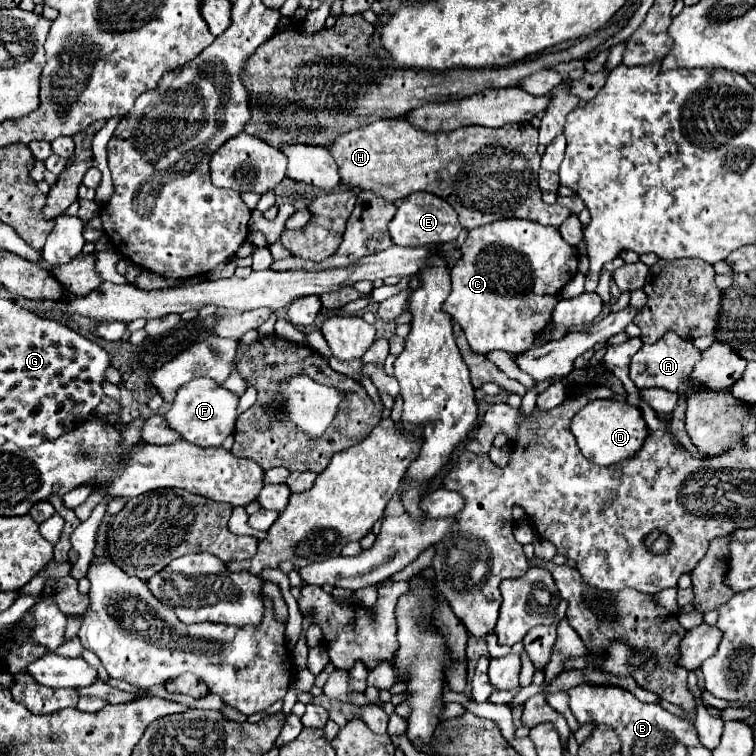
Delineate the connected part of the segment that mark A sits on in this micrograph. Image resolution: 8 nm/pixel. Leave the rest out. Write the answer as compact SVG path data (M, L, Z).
M665 332L663 338L659 338L655 344L643 344L641 350L631 358L631 380L637 388L665 388L671 392L677 392L679 386L689 382L689 376L695 368L695 364L701 360L701 350L687 338L677 336L675 332Z

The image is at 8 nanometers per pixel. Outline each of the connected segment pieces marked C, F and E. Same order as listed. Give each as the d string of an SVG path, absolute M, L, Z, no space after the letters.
M505 218L469 232L461 246L463 260L451 268L453 290L445 302L445 312L453 316L463 328L473 352L487 354L491 350L505 350L509 354L525 352L533 346L533 334L551 320L551 312L559 302L559 292L579 270L579 250L567 244L557 226L543 226L533 220Z
M201 376L183 384L177 390L173 406L165 412L165 418L167 424L181 434L181 438L189 440L191 444L207 448L207 446L221 446L223 440L235 432L237 408L239 408L237 394L233 394L227 388L221 388L215 380Z
M409 194L405 200L395 202L395 206L397 206L397 214L389 222L389 232L391 232L393 244L425 246L425 244L453 242L453 240L457 240L457 236L463 230L455 208L435 194Z

